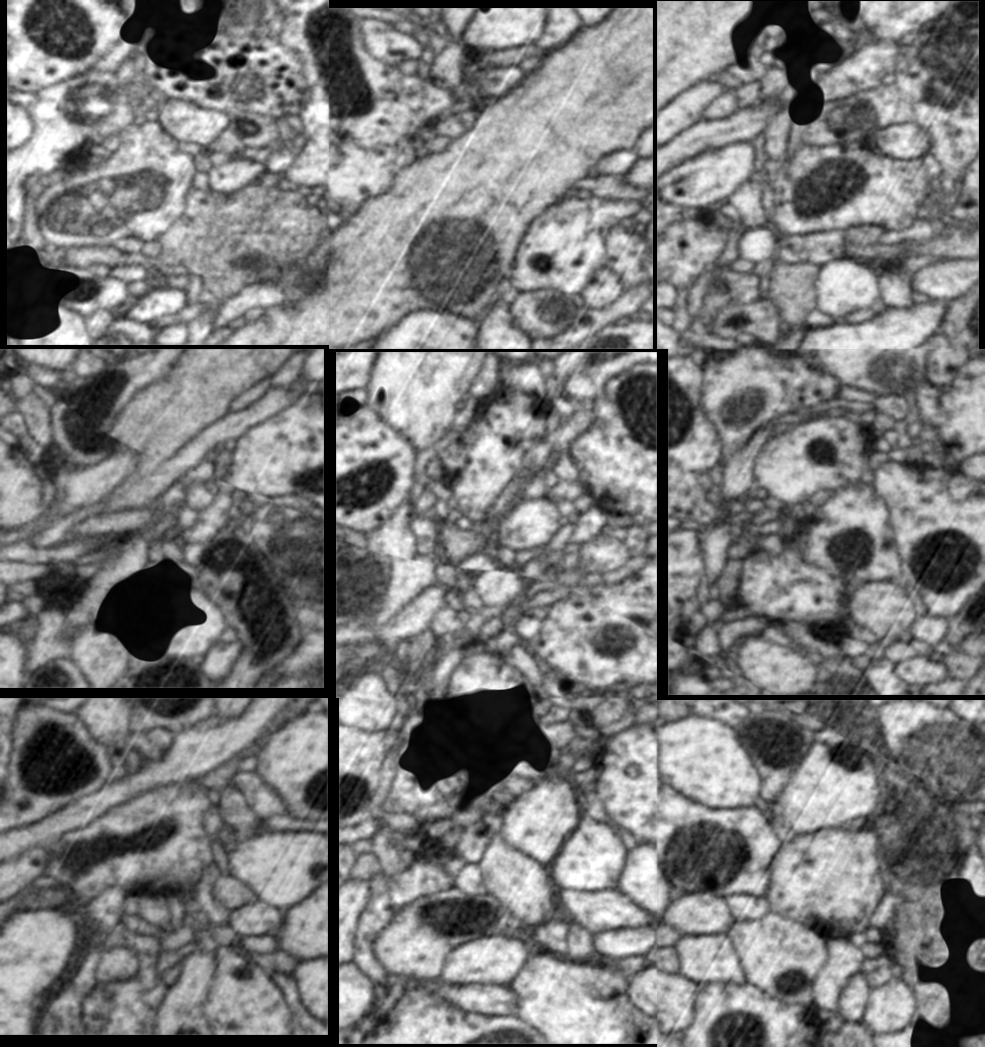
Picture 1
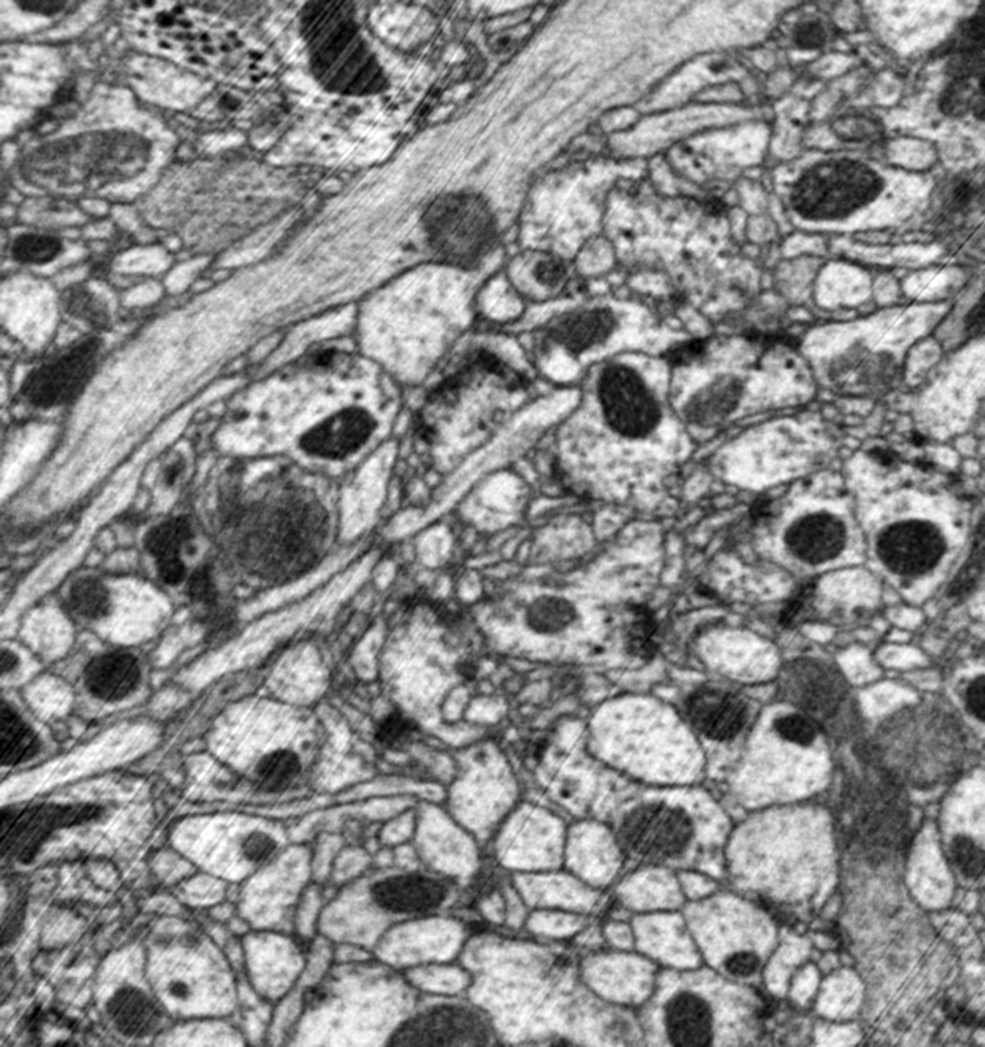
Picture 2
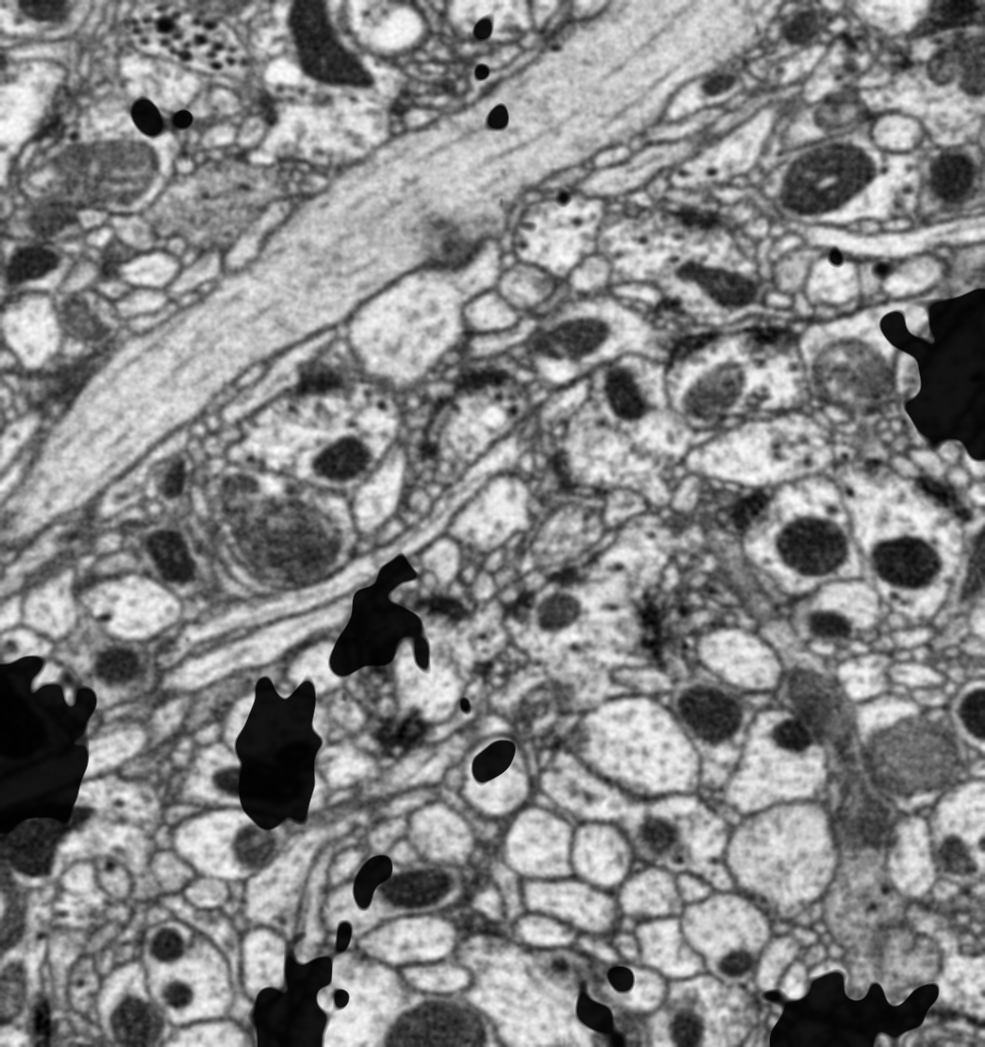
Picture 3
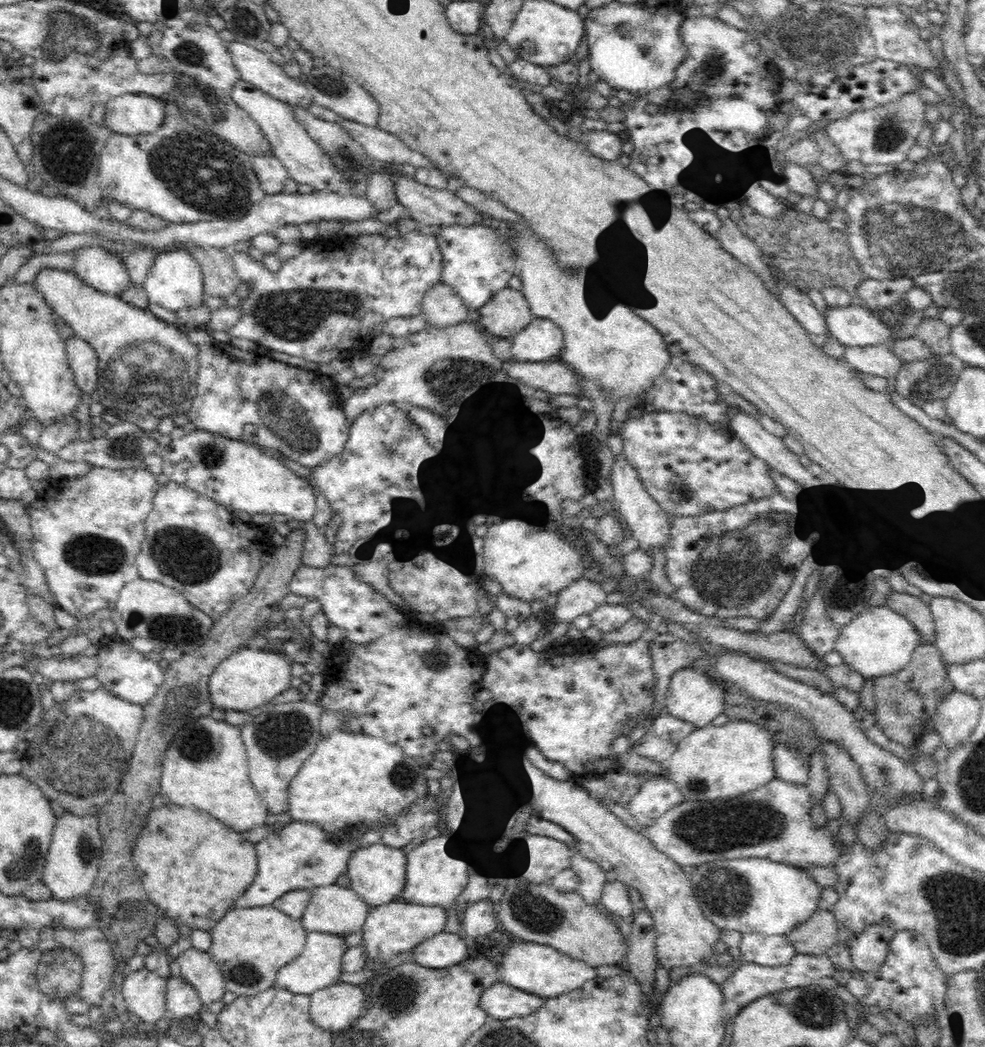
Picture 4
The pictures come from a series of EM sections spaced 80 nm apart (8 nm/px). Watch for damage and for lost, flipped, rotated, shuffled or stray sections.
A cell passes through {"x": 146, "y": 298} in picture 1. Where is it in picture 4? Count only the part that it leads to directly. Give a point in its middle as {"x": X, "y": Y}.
{"x": 856, "y": 326}

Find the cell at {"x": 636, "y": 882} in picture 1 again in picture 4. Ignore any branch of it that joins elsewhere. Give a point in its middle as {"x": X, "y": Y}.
{"x": 377, "y": 874}

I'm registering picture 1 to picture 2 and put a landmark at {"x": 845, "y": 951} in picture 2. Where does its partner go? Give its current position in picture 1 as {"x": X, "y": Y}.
{"x": 896, "y": 960}

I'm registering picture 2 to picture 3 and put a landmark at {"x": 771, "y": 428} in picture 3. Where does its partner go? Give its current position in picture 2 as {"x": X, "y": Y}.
{"x": 778, "y": 428}

